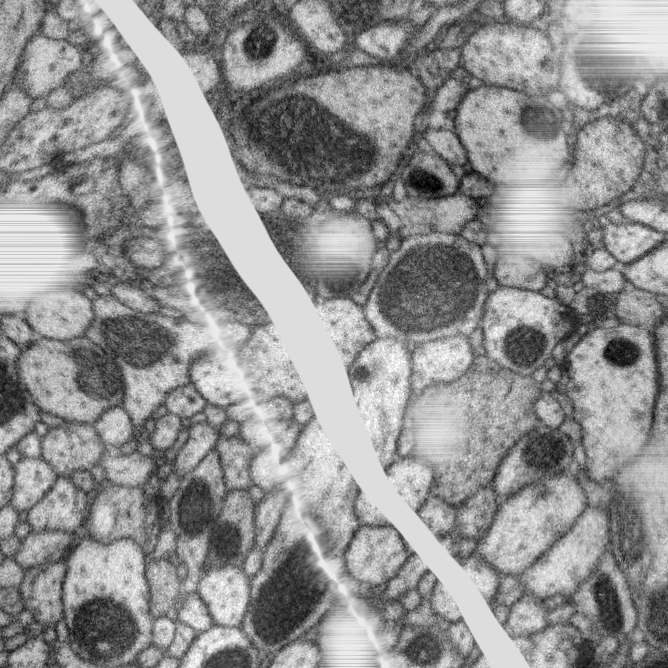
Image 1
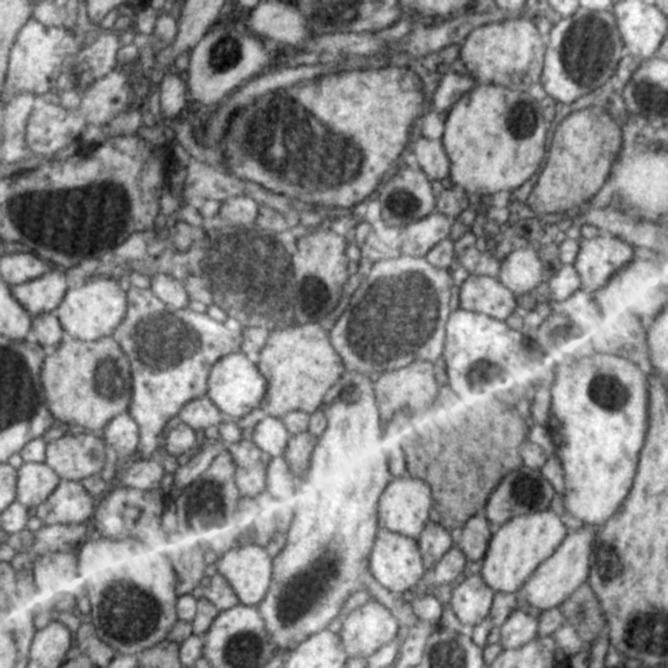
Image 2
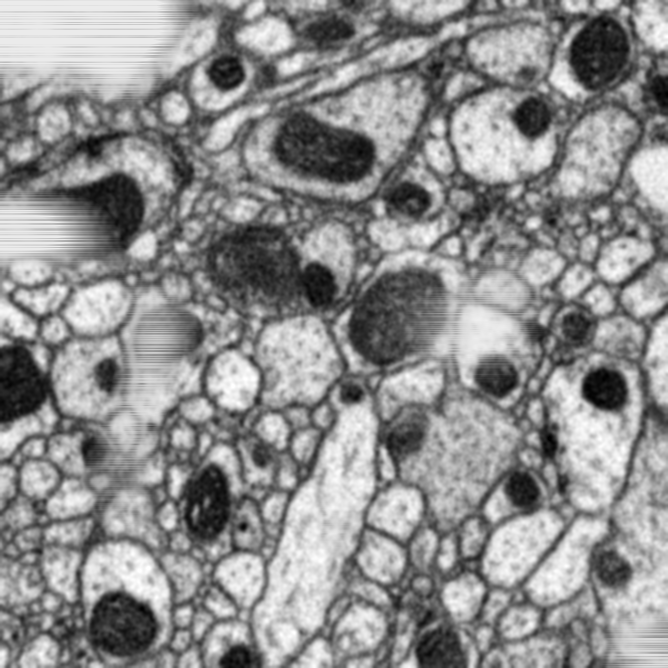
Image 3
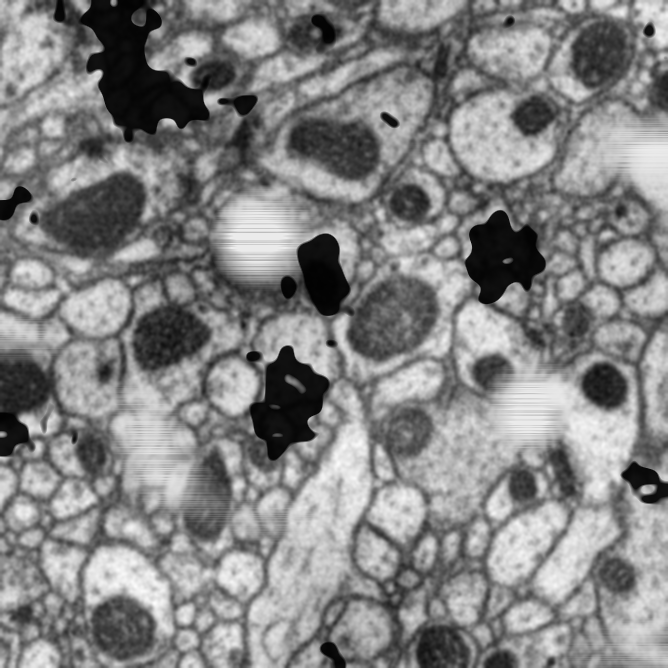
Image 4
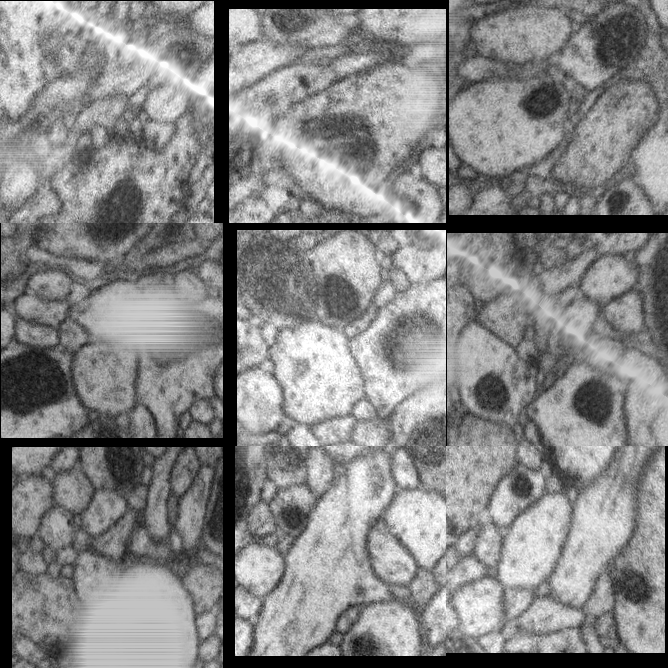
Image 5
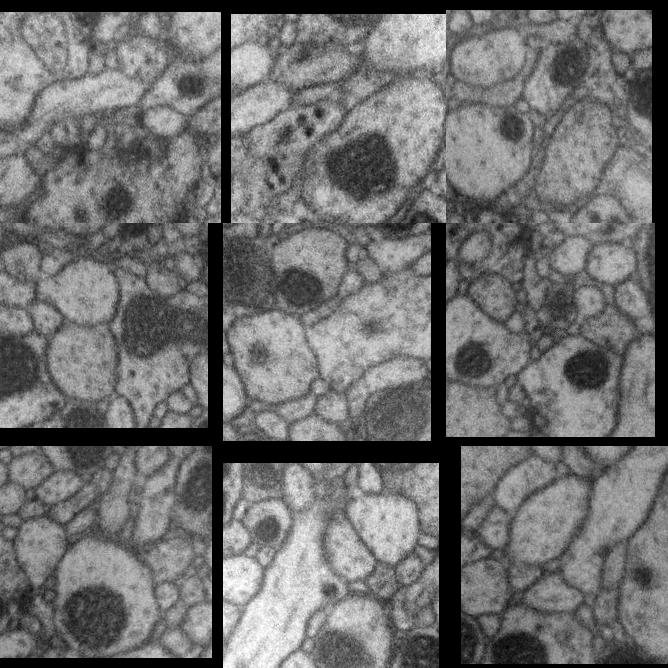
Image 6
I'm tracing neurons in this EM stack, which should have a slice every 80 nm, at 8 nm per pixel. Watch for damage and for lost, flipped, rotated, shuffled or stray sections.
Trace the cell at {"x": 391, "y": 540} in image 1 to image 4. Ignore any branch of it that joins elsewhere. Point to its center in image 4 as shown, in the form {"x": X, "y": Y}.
{"x": 381, "y": 560}

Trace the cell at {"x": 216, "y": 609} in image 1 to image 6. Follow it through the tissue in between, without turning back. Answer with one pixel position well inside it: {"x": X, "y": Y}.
{"x": 236, "y": 578}

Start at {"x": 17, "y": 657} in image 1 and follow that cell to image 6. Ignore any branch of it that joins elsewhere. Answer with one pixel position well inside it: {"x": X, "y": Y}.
{"x": 12, "y": 648}

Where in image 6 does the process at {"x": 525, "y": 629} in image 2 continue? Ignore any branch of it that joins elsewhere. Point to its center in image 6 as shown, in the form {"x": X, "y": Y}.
{"x": 552, "y": 594}

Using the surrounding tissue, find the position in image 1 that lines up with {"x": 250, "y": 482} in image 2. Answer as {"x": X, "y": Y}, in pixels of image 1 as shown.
{"x": 240, "y": 476}

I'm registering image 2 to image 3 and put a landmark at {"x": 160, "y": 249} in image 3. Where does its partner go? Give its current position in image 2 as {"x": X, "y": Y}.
{"x": 154, "y": 252}

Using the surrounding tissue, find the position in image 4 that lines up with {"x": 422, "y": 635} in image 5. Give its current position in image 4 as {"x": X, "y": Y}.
{"x": 399, "y": 624}

